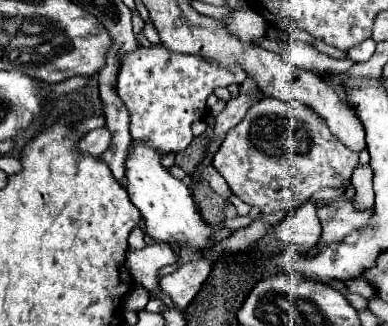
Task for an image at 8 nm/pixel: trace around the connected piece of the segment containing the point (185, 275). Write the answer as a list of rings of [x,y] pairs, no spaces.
[[[204,257],[180,265],[178,271],[160,277],[160,287],[180,309],[186,309],[190,299],[194,299],[194,295],[200,291],[202,283],[206,281],[210,265],[212,265],[210,259]]]

